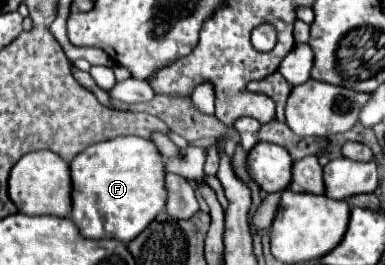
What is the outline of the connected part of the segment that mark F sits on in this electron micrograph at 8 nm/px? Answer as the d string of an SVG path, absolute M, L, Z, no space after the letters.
M116 137L96 143L70 163L72 209L70 219L86 239L118 239L130 243L166 205L164 163L152 141L140 137Z

